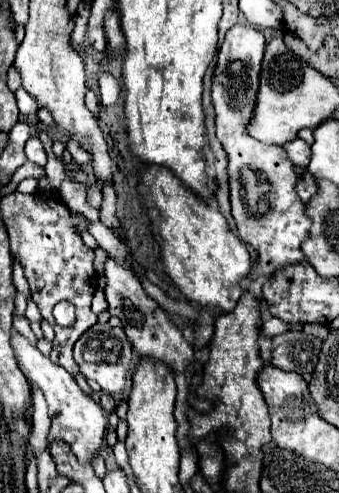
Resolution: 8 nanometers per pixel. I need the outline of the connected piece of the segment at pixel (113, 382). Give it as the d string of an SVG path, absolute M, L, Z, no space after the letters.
M95 323L79 337L79 343L75 343L73 353L81 373L87 379L97 381L103 393L109 393L109 395L125 393L125 389L131 383L129 379L131 379L131 367L133 367L133 351L123 327L111 327L109 323Z

